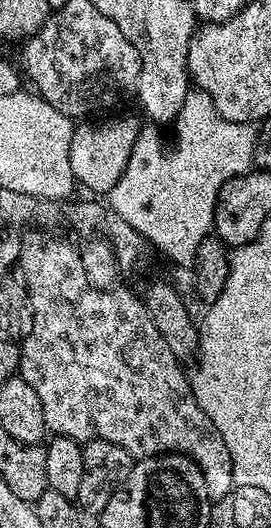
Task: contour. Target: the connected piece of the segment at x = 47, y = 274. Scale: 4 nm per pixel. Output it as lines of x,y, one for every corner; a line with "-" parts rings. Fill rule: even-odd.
29,228
24,231
25,235
20,235
21,260
19,263
20,277
24,278
25,285
29,288
29,303
33,309
33,327
31,332
20,339
21,365
19,376
35,388
39,395
39,404
43,404
43,420
46,431
63,438
74,438
76,442
86,443
93,439
110,441
125,449
133,460
142,458
154,458
157,454
183,454
196,464
205,481
205,494
218,500
227,496
235,487
233,481
233,469
231,468
231,454
227,452
227,444
223,444
223,436
215,428
212,420
199,408
199,404
193,395
193,383
188,373
181,371
182,359
168,348
167,342
159,334
159,329
155,326
155,320
149,315
149,310
145,307
144,301
137,298
129,290
94,290
87,280
87,272
83,272
83,260
80,249
75,245
68,246
61,238
52,238
49,234
44,234
41,228

